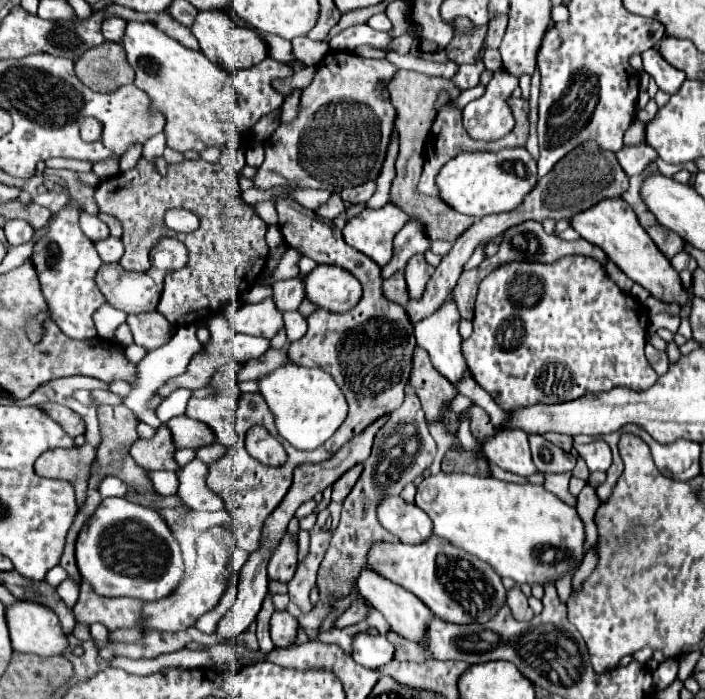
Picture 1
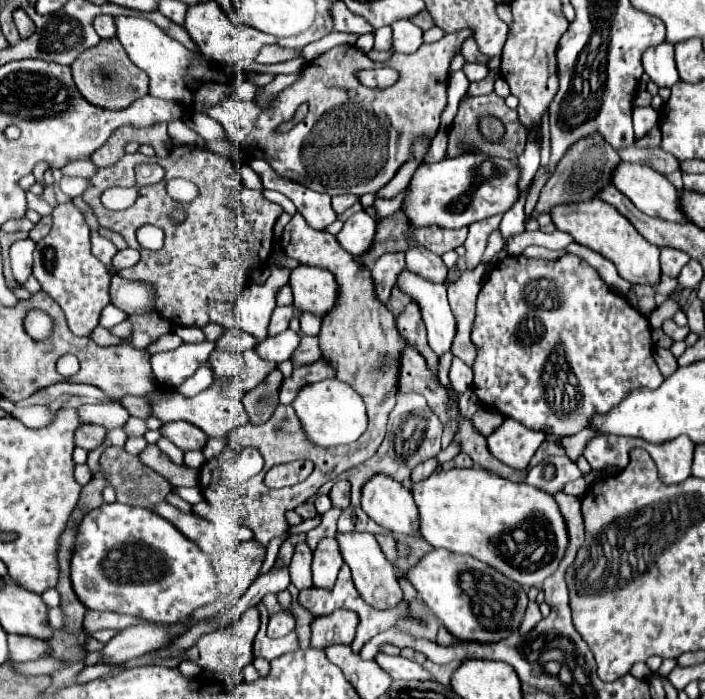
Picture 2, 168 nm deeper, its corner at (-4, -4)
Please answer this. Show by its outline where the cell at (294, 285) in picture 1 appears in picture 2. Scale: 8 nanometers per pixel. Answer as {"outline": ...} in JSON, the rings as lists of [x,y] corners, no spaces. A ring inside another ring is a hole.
{"outline":[[[276,307],[270,319],[270,325],[268,325],[268,337],[274,337],[286,331],[292,317],[294,317],[294,307]]]}

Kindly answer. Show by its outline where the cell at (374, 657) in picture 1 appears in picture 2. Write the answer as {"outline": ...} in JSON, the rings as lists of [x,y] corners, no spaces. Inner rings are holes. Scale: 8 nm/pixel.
{"outline":[[[378,655],[378,665],[392,677],[392,679],[406,679],[406,681],[434,681],[434,675],[426,671],[416,661],[410,661],[402,655],[390,657],[390,655]]]}

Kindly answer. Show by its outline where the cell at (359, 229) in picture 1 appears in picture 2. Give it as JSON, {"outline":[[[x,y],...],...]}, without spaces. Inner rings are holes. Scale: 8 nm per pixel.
{"outline":[[[358,211],[344,221],[344,227],[336,235],[336,241],[344,251],[352,255],[362,255],[370,249],[374,233],[376,233],[376,221],[366,211]]]}

